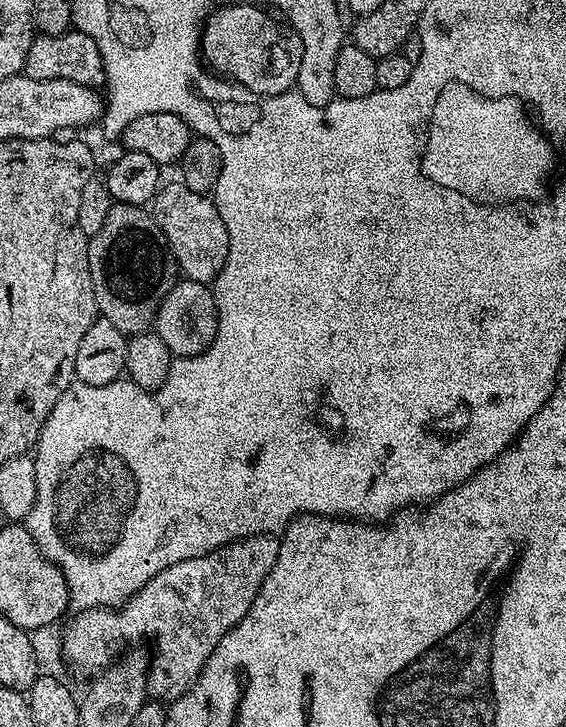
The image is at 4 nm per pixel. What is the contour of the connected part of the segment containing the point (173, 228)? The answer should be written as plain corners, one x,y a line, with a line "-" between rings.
182,182
175,183
165,183
154,197
156,222
168,240
168,247
179,271
187,279
211,285
226,262
228,253
226,226
218,214
215,203
205,193
190,190

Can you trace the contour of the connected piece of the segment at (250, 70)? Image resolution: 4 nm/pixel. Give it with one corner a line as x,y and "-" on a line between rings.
228,4
209,15
200,33
203,63
213,73
263,96
289,91
296,83
302,62
302,42
298,34
268,12
252,4

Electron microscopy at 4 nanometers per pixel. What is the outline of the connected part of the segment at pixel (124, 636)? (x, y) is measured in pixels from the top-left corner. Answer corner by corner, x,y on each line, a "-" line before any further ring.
275,535
247,536
244,540
235,540
205,556
190,558
162,570
142,590
138,590
129,600
116,608
85,608
75,613
76,617
64,628
64,656
72,668
80,672
99,673
116,660
121,651
123,640
128,642
144,642
152,640
151,664
148,670
147,691
157,701
171,702
177,700
191,684
196,683
198,674
206,666
210,654
218,646
218,642
231,630
250,610
266,574
274,570
274,562
278,562
279,539

